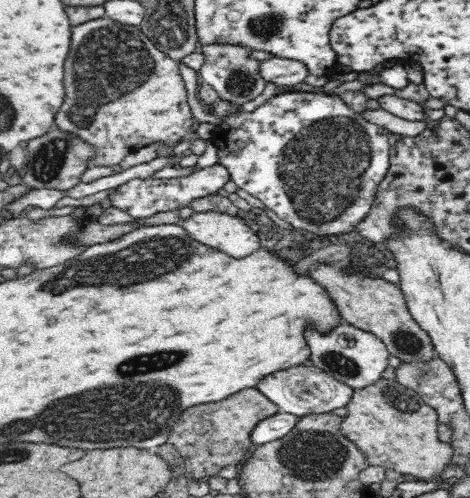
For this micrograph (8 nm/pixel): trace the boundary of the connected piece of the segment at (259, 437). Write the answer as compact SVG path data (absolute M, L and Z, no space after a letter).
M279 410L276 414L256 424L250 431L250 442L254 446L260 446L277 441L278 438L282 438L290 432L290 429L297 423L297 420L298 416Z

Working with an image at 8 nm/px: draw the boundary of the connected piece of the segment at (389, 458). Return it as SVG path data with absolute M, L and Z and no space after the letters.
M386 380L374 381L365 387L353 389L350 400L343 407L346 408L346 415L339 424L339 431L366 455L371 465L392 468L403 476L420 481L435 480L435 476L448 466L451 446L438 441L437 414L414 389Z

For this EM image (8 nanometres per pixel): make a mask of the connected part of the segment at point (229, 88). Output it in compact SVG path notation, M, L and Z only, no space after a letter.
M211 42L200 43L196 51L204 56L204 62L198 71L199 80L214 88L220 99L243 105L264 90L267 82L260 75L261 61L250 55L252 48L240 43Z

